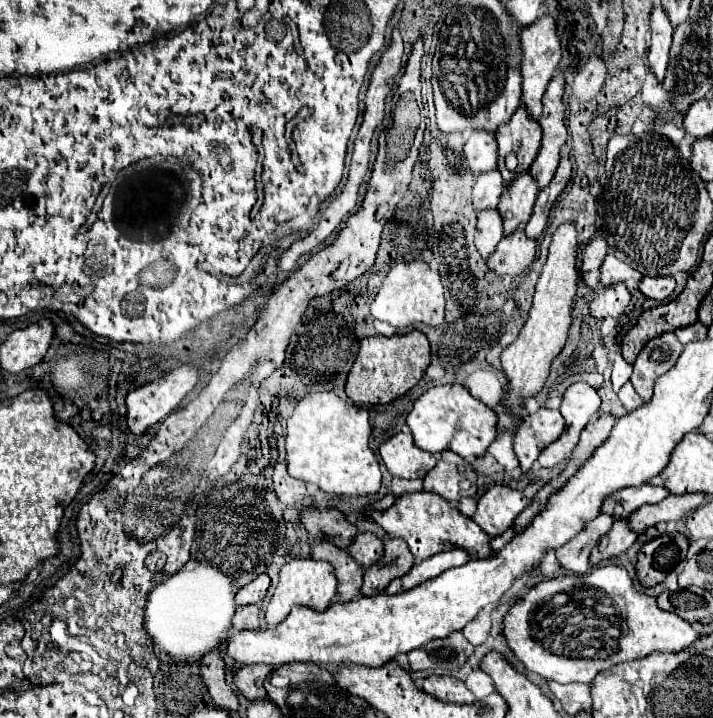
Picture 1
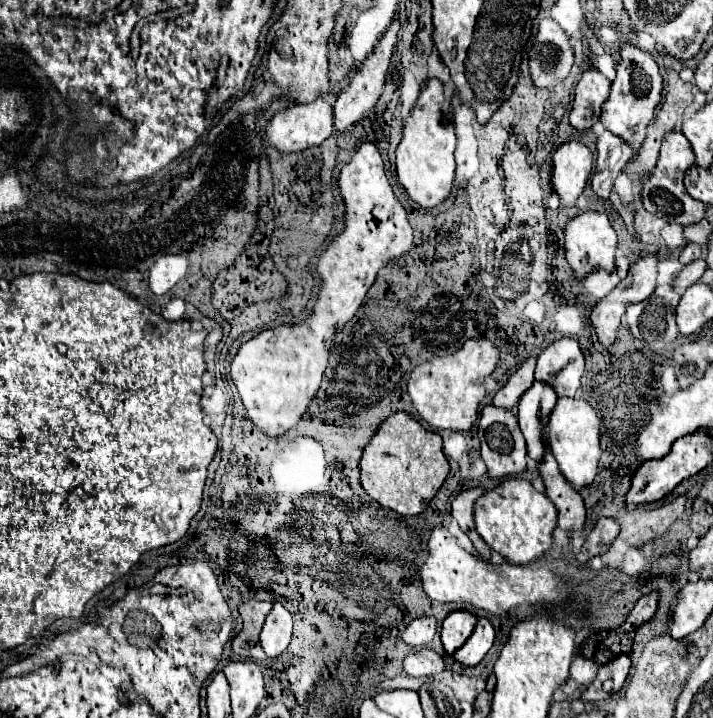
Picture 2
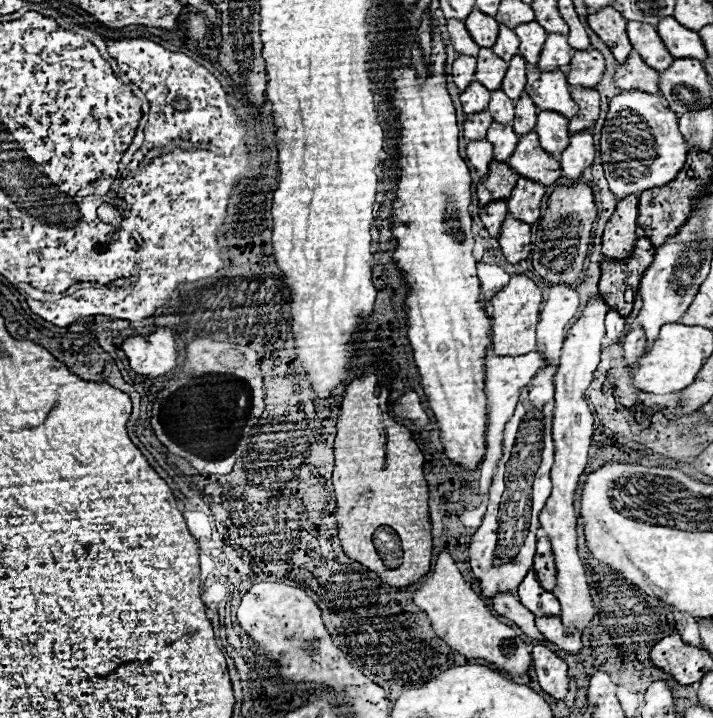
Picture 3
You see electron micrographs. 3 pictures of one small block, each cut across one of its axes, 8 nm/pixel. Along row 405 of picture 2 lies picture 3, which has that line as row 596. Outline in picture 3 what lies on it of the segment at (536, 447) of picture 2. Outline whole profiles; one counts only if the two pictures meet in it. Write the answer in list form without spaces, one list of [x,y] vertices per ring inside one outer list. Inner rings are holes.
[[[528,570],[528,574],[524,576],[516,592],[518,592],[520,602],[536,616],[558,616],[560,614],[560,604],[556,596],[552,596],[552,592],[540,586],[534,570]]]

